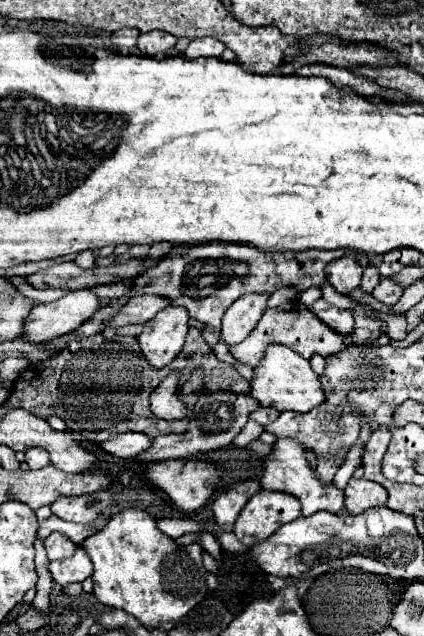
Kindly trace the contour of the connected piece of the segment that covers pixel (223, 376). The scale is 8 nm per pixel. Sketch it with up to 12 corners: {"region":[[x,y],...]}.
{"region":[[214,352],[190,354],[194,364],[210,372],[210,390],[246,392],[248,380],[234,366],[218,360]]}

